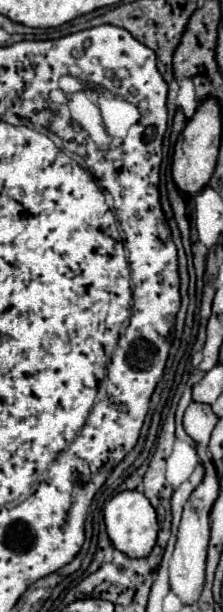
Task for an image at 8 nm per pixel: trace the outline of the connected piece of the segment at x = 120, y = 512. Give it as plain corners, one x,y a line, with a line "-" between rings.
134,489
134,491
116,493
104,507
104,523
114,547
126,553
128,557
146,557
156,545
156,535
158,535
156,511
142,491

